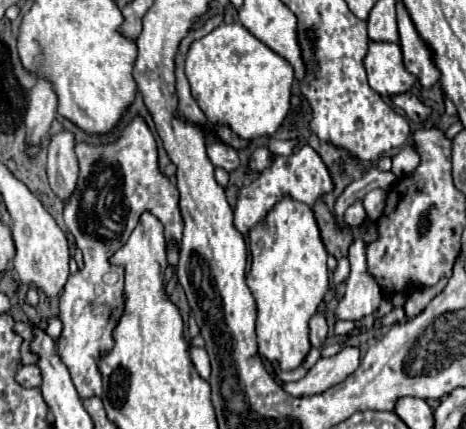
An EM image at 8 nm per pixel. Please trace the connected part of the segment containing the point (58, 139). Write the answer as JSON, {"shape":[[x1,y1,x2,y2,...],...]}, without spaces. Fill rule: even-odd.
{"shape":[[61,132,51,138,49,144,49,160,47,160,47,176,49,186,55,192,57,198,67,202,71,198,71,192,75,192,79,166,73,152,75,140,73,134]]}

